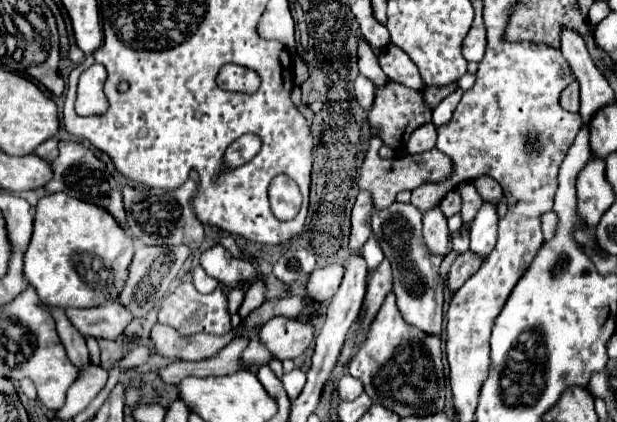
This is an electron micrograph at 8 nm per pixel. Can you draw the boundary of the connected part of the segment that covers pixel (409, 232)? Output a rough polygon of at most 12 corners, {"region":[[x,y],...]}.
{"region":[[394,203],[372,215],[402,317],[440,335],[440,263],[422,213]]}

